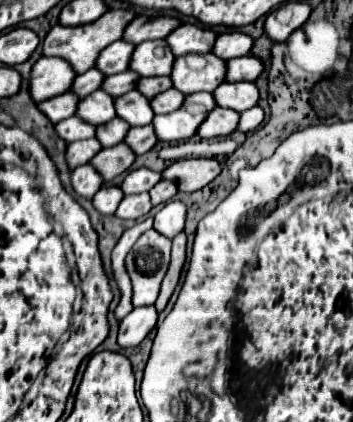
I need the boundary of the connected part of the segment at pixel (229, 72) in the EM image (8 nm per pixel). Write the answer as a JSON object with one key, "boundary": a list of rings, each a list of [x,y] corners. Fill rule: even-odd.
{"boundary":[[[242,56],[226,62],[226,76],[224,82],[242,82],[242,80],[256,80],[256,76],[264,70],[262,62],[254,56]]]}

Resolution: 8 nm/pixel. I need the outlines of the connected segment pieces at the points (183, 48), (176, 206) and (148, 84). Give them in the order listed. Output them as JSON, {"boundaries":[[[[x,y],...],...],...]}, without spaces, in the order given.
{"boundaries":[[[[182,24],[166,36],[166,44],[174,56],[186,54],[206,54],[210,52],[210,44],[214,42],[216,32],[208,28],[200,28],[194,24]]],[[[170,200],[154,216],[154,230],[166,238],[174,238],[184,230],[184,218],[186,218],[186,206],[180,200]]],[[[158,76],[158,78],[140,78],[136,82],[136,90],[146,96],[146,98],[154,98],[156,94],[160,94],[162,90],[170,88],[170,78],[168,76]]]]}

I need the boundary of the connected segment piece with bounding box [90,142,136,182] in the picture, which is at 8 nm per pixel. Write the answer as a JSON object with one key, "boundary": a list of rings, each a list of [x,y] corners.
{"boundary":[[[116,144],[112,148],[104,148],[100,150],[92,160],[90,164],[96,168],[96,172],[102,176],[104,182],[110,182],[112,178],[116,178],[118,174],[126,172],[132,162],[134,162],[136,154],[130,152],[130,148],[126,144]]]}

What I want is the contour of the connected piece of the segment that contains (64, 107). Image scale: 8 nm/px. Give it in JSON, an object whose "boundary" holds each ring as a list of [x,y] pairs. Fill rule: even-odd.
{"boundary":[[[70,92],[66,94],[60,94],[60,96],[54,96],[50,100],[44,100],[38,104],[38,110],[52,122],[56,124],[58,120],[64,120],[64,118],[70,118],[74,114],[74,108],[78,104],[78,98],[76,96],[70,96]]]}

